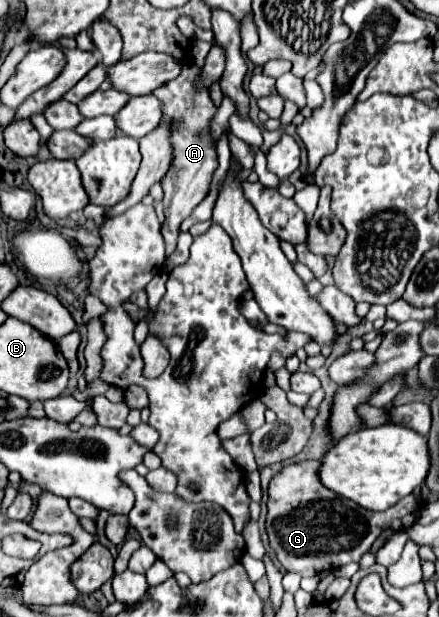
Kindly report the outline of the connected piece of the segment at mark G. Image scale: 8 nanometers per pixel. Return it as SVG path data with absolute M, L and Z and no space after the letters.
M321 459L303 461L285 465L271 479L265 525L269 545L285 571L299 571L303 577L313 577L321 571L339 569L345 563L359 561L361 555L371 549L375 539L383 535L383 531L393 529L397 533L415 525L417 513L423 505L415 495L401 499L387 511L367 511L357 503L329 491L321 479L317 479L319 469Z

